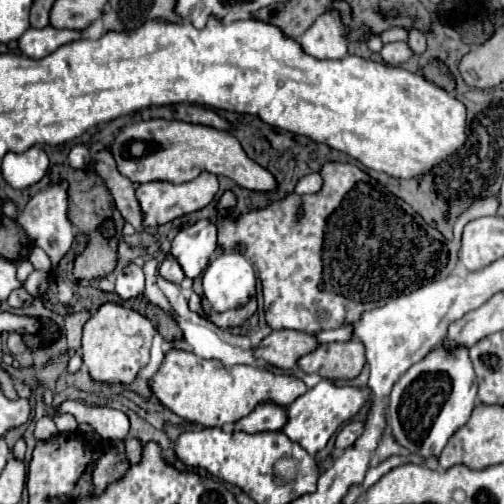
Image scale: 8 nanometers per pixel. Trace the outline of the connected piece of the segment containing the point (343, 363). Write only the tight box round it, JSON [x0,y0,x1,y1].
[298,339,366,379]

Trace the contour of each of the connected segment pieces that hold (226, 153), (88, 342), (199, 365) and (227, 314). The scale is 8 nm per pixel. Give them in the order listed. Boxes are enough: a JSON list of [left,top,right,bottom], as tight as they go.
[[110,119,278,193],[82,303,156,385],[152,351,308,427],[208,295,256,329]]

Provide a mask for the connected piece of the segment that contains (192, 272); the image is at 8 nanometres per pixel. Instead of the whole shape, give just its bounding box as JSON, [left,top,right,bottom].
[172,219,218,279]

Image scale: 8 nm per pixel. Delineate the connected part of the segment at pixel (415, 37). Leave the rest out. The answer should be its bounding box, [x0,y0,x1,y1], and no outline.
[408,29,426,53]

